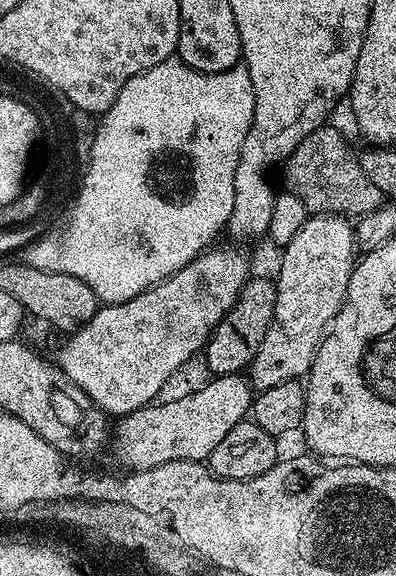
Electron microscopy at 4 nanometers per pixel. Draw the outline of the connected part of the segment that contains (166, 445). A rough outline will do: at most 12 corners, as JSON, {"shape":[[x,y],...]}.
{"shape":[[246,374],[114,424],[124,468],[210,460],[248,418]]}

